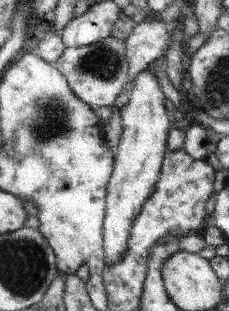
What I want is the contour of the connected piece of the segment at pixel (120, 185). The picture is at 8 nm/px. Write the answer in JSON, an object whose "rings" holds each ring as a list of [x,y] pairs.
{"rings":[[[145,69],[141,71],[135,79],[133,79],[132,88],[128,90],[129,99],[125,106],[119,108],[119,117],[121,119],[122,132],[118,145],[113,149],[114,169],[111,174],[110,186],[107,195],[107,211],[106,221],[104,222],[104,248],[106,251],[106,265],[119,263],[123,259],[123,255],[128,250],[130,239],[130,230],[134,225],[135,218],[142,211],[150,195],[154,193],[155,186],[158,183],[159,174],[162,173],[162,159],[165,157],[165,135],[169,135],[169,119],[163,107],[163,99],[165,95],[157,85],[157,79],[153,75],[153,71]]]}

